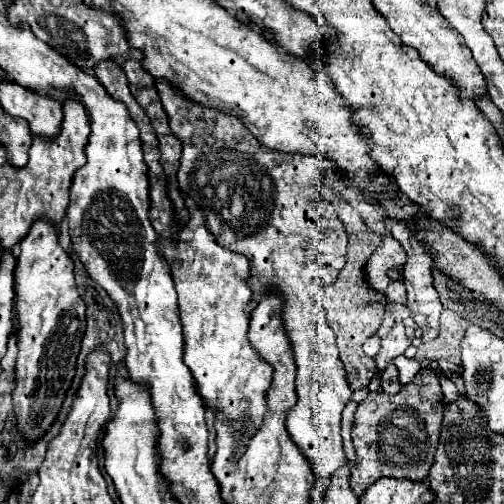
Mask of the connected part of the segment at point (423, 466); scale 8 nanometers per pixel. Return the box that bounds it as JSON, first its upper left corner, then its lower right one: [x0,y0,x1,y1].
[350,370,444,496]

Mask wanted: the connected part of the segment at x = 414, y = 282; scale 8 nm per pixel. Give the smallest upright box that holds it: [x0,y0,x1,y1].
[392,220,442,336]

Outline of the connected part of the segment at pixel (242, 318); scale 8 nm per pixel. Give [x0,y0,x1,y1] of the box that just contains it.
[94,62,272,458]

